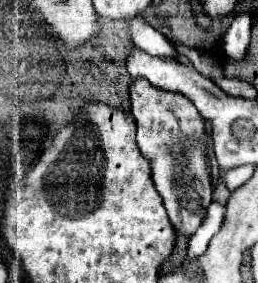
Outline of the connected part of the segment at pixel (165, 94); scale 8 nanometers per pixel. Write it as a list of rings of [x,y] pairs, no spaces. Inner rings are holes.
[[[134,79],[134,83],[130,85],[130,111],[138,125],[138,133],[136,133],[138,147],[142,155],[150,159],[154,185],[164,199],[168,217],[178,233],[192,237],[196,229],[202,225],[202,221],[206,219],[206,209],[212,203],[212,181],[210,181],[210,169],[206,159],[206,147],[202,143],[206,141],[206,121],[198,115],[198,109],[194,107],[194,103],[190,103],[190,99],[174,91],[152,87],[146,79]]]

